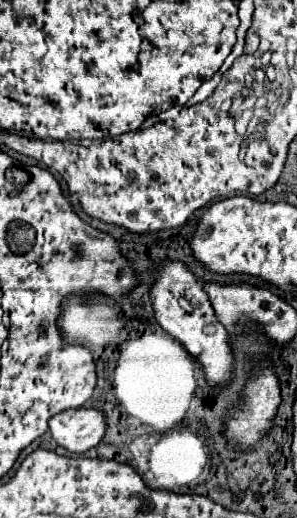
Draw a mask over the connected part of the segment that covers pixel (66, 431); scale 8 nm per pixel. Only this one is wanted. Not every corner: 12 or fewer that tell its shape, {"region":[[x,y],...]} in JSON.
{"region":[[95,408],[65,410],[49,430],[59,446],[83,454],[103,440]]}

